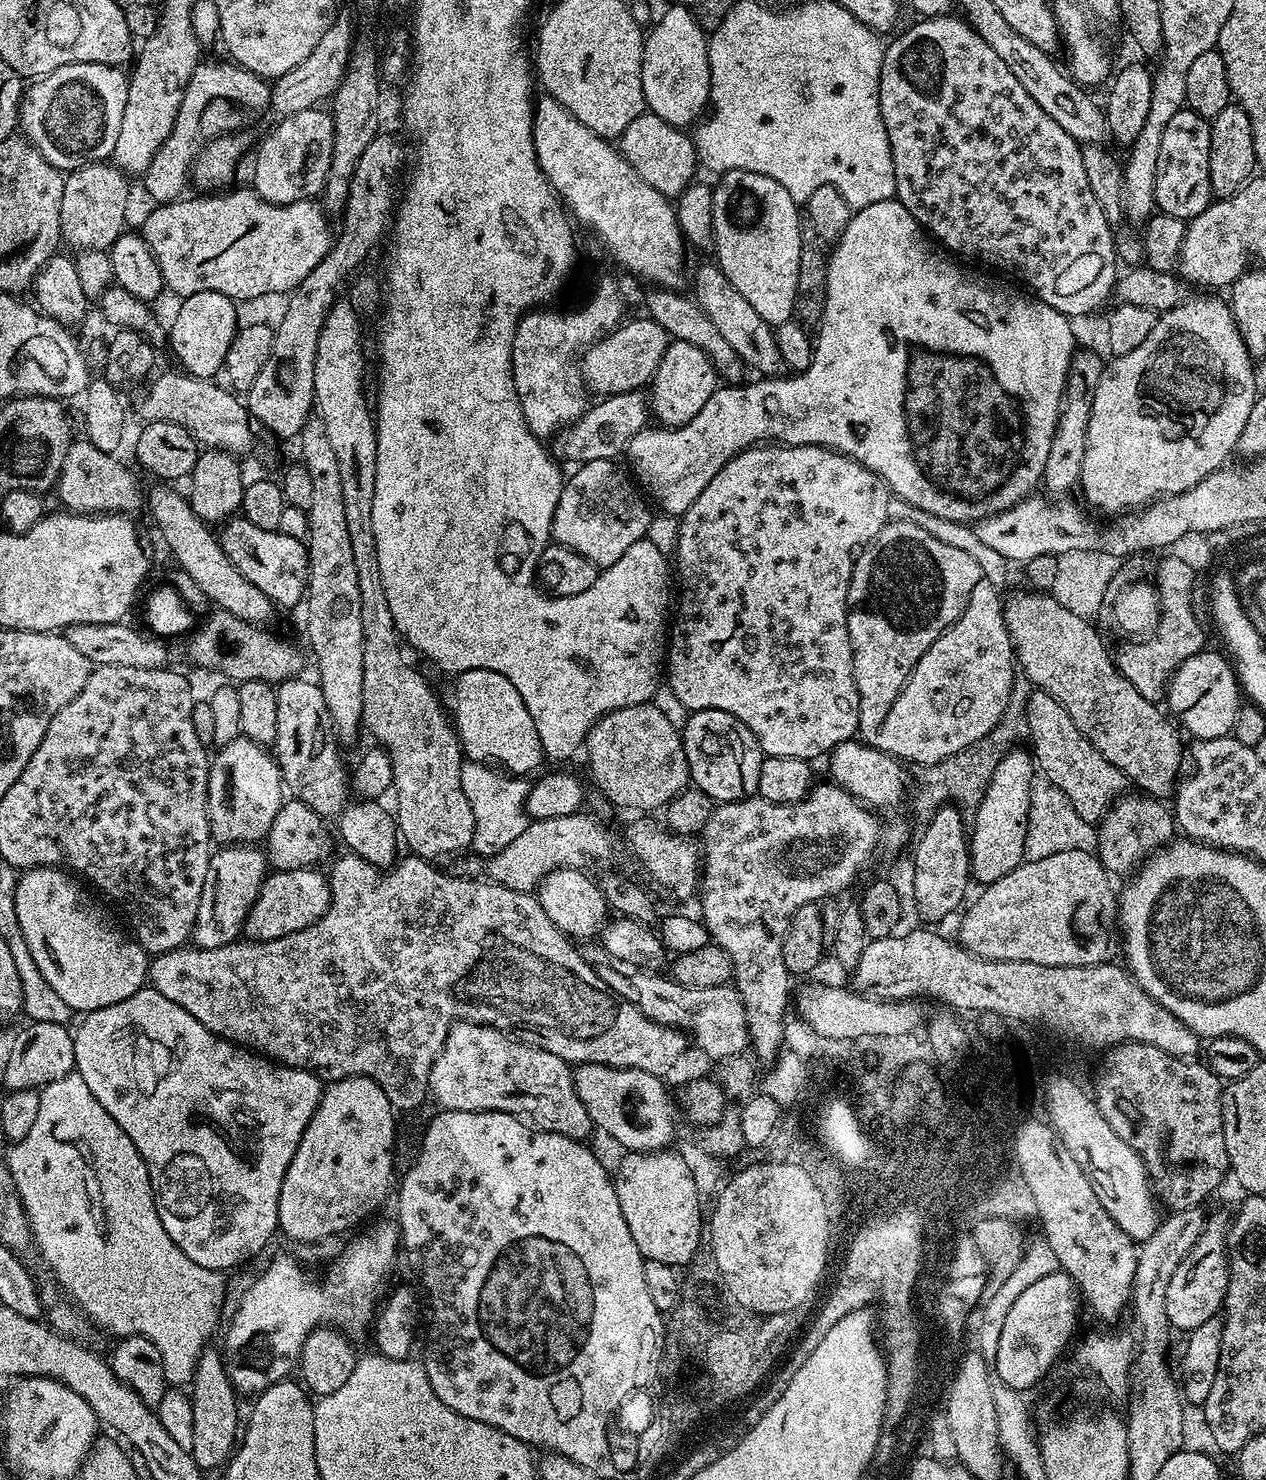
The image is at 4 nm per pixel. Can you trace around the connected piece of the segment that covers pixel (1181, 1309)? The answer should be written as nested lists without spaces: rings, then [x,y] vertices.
[[[1209,1215],[1204,1232],[1194,1246],[1178,1262],[1170,1286],[1166,1286],[1166,1318],[1173,1329],[1181,1328],[1184,1334],[1192,1332],[1202,1322],[1214,1318],[1224,1305],[1228,1289],[1228,1253],[1226,1251],[1226,1220]]]

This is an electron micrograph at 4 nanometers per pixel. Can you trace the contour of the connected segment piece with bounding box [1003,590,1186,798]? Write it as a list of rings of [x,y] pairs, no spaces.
[[[1023,591],[1003,601],[1006,630],[1012,639],[1014,660],[1019,671],[1028,676],[1029,682],[1039,691],[1054,694],[1054,698],[1066,706],[1066,714],[1074,718],[1074,726],[1082,730],[1082,734],[1102,754],[1102,758],[1118,766],[1124,777],[1140,787],[1137,789],[1141,793],[1157,798],[1171,797],[1182,779],[1180,767],[1186,764],[1186,744],[1184,748],[1177,725],[1163,711],[1160,713],[1155,703],[1138,694],[1138,690],[1120,673],[1110,652],[1108,656],[1108,648],[1103,638],[1096,633],[1097,625],[1091,619],[1066,609],[1047,591]]]

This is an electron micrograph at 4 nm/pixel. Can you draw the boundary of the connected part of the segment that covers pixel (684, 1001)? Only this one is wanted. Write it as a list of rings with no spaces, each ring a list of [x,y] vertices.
[[[588,942],[580,948],[580,956],[606,982],[609,993],[634,1002],[643,1016],[659,1024],[678,1028],[715,1062],[741,1054],[749,1047],[748,1023],[744,1000],[735,987],[727,983],[716,986],[686,986],[674,979],[646,968],[633,968],[617,964],[612,955],[599,942]]]

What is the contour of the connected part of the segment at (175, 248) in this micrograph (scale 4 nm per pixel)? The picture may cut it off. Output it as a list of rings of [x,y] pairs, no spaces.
[[[251,187],[235,188],[221,191],[219,194],[198,194],[194,200],[188,200],[189,198],[174,200],[171,204],[153,207],[153,212],[145,218],[144,229],[142,229],[144,241],[150,246],[154,258],[162,270],[165,285],[171,291],[173,288],[178,294],[177,297],[183,298],[199,292],[217,292],[226,294],[231,300],[243,302],[243,300],[256,300],[259,296],[276,296],[279,292],[291,294],[303,282],[306,274],[310,274],[310,270],[314,270],[318,266],[318,262],[322,262],[322,258],[326,258],[326,254],[331,250],[334,243],[334,230],[332,232],[331,226],[328,225],[330,216],[315,199],[299,200],[293,204],[271,204],[263,200]]]

